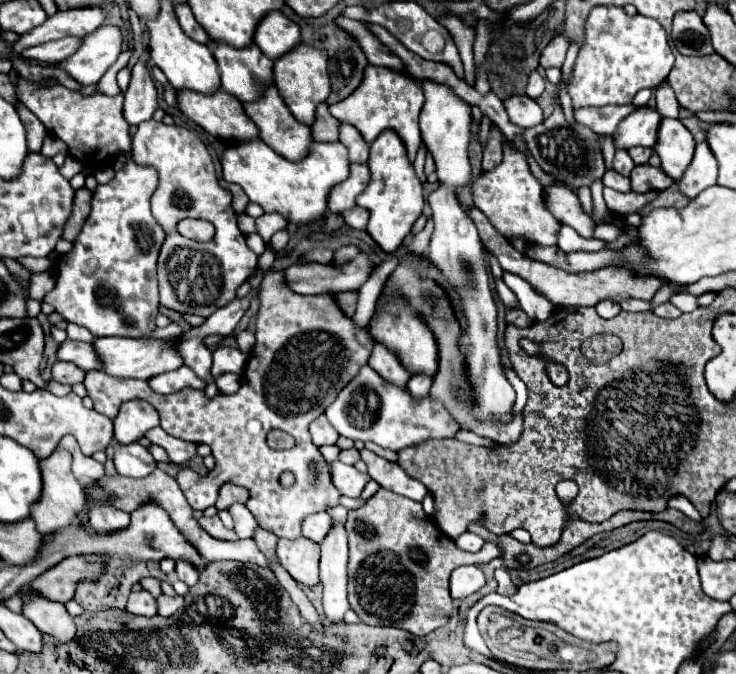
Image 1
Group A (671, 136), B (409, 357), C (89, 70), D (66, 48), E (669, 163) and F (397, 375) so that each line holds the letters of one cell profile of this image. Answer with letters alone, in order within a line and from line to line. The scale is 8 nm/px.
A E
B
C
D
F

